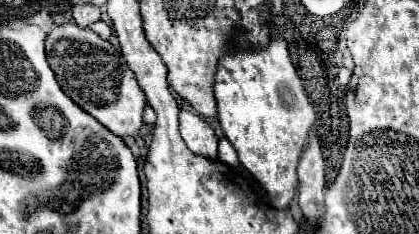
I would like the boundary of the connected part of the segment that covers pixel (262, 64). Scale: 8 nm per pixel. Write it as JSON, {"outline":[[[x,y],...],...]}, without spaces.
{"outline":[[[271,41],[263,51],[233,51],[221,57],[215,75],[217,117],[225,137],[235,147],[241,165],[257,181],[273,209],[289,209],[297,189],[297,163],[307,145],[307,133],[315,121],[313,105],[303,89],[303,83],[289,59],[285,41]]]}

